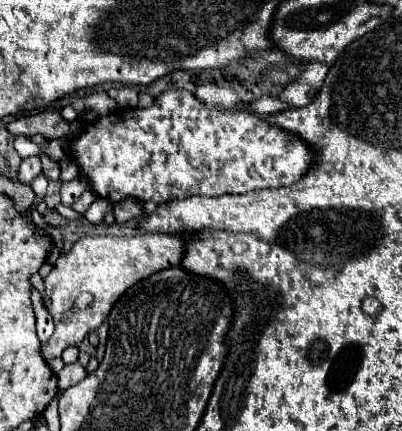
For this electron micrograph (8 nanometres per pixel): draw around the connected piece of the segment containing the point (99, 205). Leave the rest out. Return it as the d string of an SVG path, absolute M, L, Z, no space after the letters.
M94 200L92 204L90 204L90 208L86 210L86 214L84 214L84 218L88 220L88 222L92 222L92 224L100 224L102 220L104 220L104 216L106 214L112 214L114 210L112 210L112 204L110 202L106 202L106 200Z

